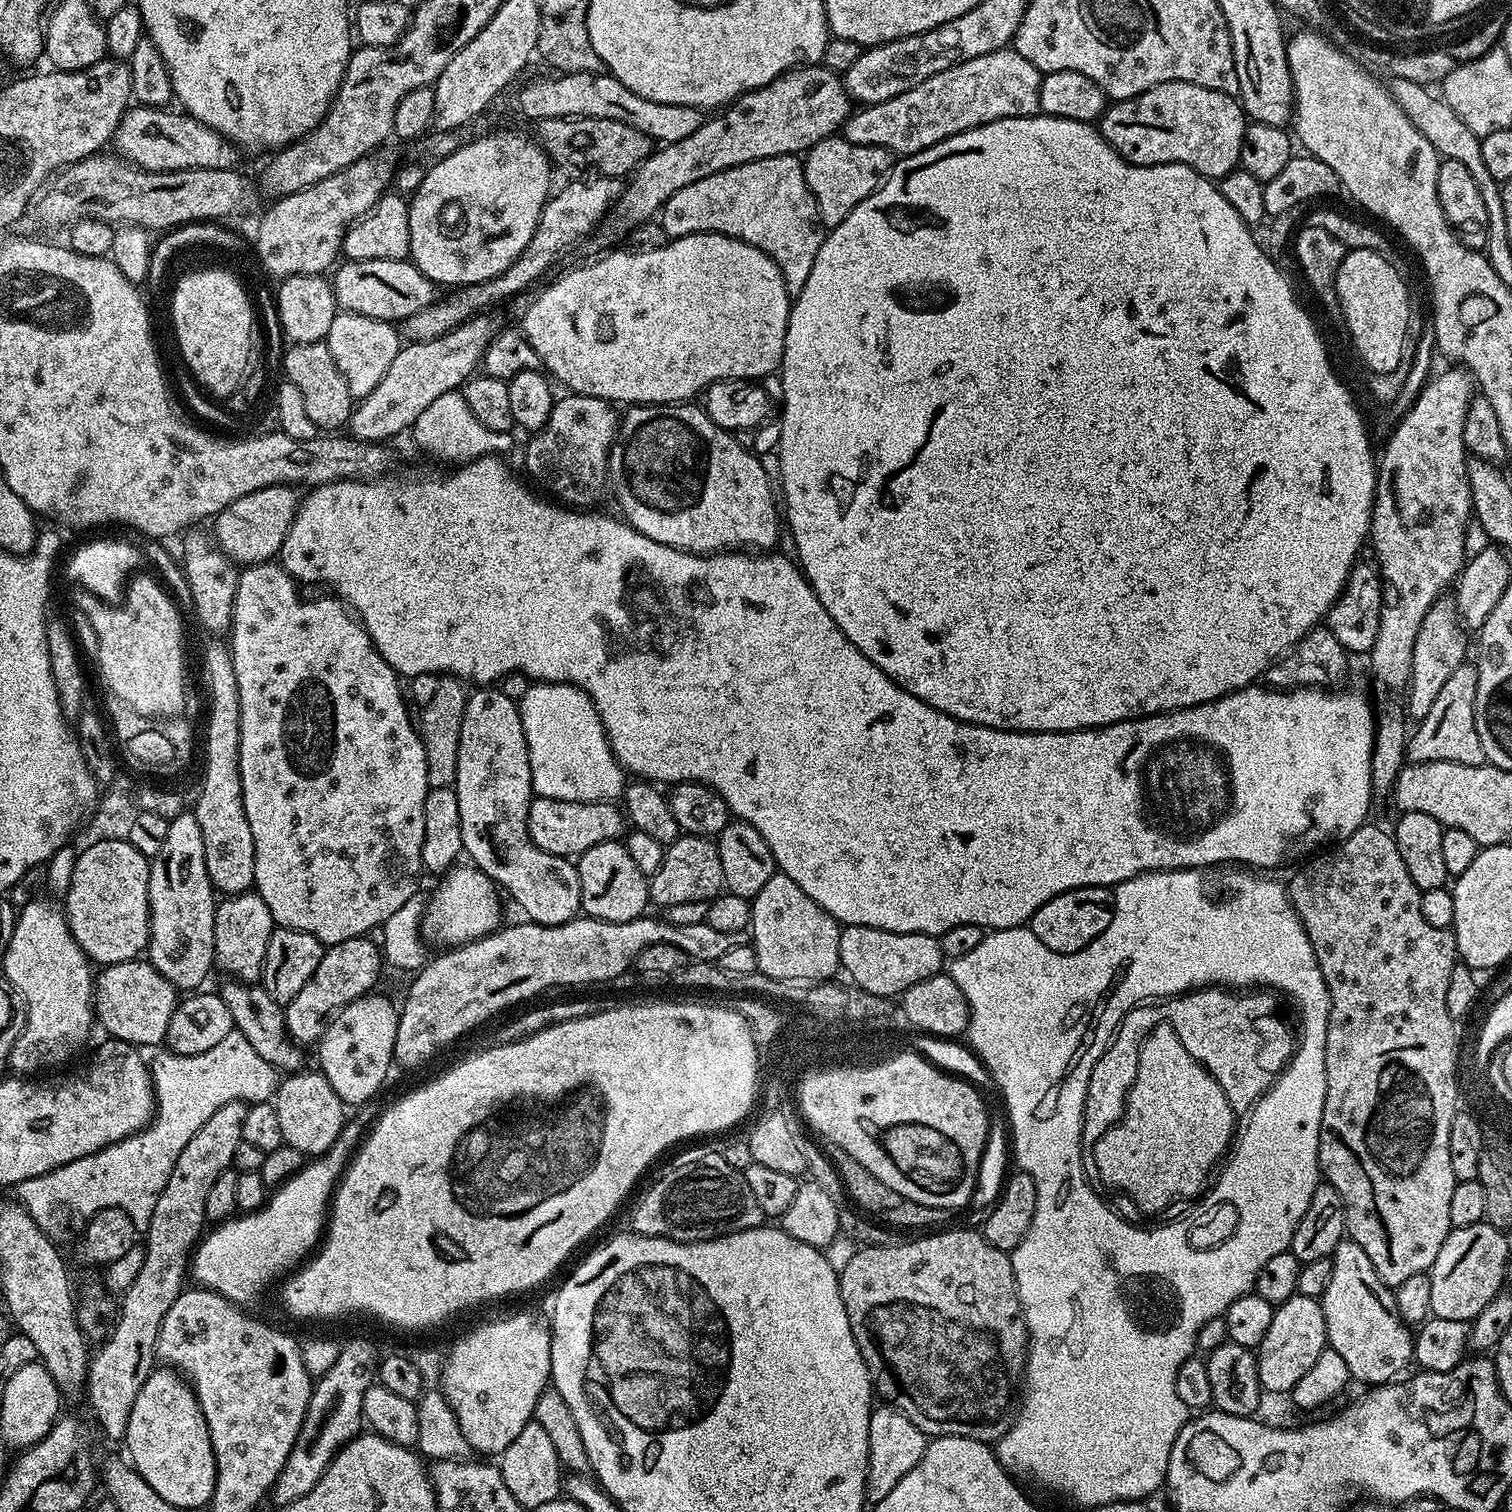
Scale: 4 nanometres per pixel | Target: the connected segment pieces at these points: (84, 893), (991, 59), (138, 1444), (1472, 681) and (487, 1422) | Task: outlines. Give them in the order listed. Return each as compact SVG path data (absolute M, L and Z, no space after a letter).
M128 840L98 841L81 847L74 864L73 878L68 891L62 896L64 917L68 919L74 942L82 946L93 965L103 966L135 960L147 949L150 934L148 913L148 887L150 886L150 860L143 856Z
M1011 47L999 48L996 52L982 54L982 58L970 58L958 66L950 66L950 70L934 74L926 78L926 82L908 88L886 102L861 107L861 112L853 111L844 121L842 135L844 139L858 146L886 148L900 158L913 156L915 152L926 150L954 134L962 134L995 120L1037 115L1040 112L1041 79L1042 74L1034 66L1034 62L1026 62L1026 58L1022 58L1022 54L1018 54Z
M171 1366L157 1367L146 1378L134 1406L122 1441L128 1447L127 1459L158 1498L174 1502L186 1510L209 1503L216 1485L216 1459L210 1442L210 1430L202 1406L191 1383Z
M1466 662L1450 674L1450 679L1442 686L1430 714L1416 725L1416 733L1406 740L1406 756L1411 763L1422 762L1458 762L1466 766L1478 766L1485 763L1482 742L1478 738L1476 725L1476 687L1478 674L1475 663Z
M520 1312L517 1316L508 1316L497 1324L484 1324L473 1332L468 1332L452 1348L442 1364L442 1391L448 1405L458 1418L458 1426L468 1442L469 1449L475 1453L485 1452L485 1457L492 1458L506 1450L518 1434L522 1434L522 1426L533 1423L536 1414L536 1403L545 1388L549 1387L552 1375L550 1362L550 1346L552 1334L547 1323L544 1324L536 1316L528 1312Z

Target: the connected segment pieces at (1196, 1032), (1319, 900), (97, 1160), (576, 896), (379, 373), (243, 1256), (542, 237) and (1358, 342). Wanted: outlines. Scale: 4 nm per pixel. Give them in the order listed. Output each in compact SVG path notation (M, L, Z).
M1209 986L1165 999L1164 1008L1156 1008L1157 1021L1169 1024L1180 1033L1182 1046L1186 1046L1193 1058L1215 1077L1233 1112L1248 1110L1248 1104L1254 1106L1281 1074L1277 1068L1268 1068L1266 1074L1260 1072L1256 1064L1256 1042L1250 1032L1250 1018L1272 1020L1274 1014L1278 1014L1278 1018L1284 1017L1284 1012L1281 1005L1276 1004L1275 995L1255 996L1254 993L1252 990Z
M1366 822L1361 828L1354 830L1354 834L1350 834L1346 839L1339 841L1339 843L1332 847L1324 850L1329 850L1329 852L1321 851L1319 854L1316 854L1321 854L1321 856L1313 855L1311 857L1313 860L1310 861L1305 868L1298 869L1297 872L1293 874L1292 881L1287 881L1286 884L1288 900L1292 903L1292 909L1298 914L1298 918L1310 938L1310 946L1314 946L1314 954L1318 958L1318 966L1322 970L1322 978L1326 982L1326 990L1330 994L1330 1002L1332 1003L1330 1006L1328 1029L1326 1030L1326 1102L1322 1106L1322 1126L1320 1127L1320 1137L1318 1138L1318 1158L1320 1159L1320 1171L1323 1179L1327 1181L1327 1183L1332 1184L1334 1190L1338 1190L1338 1194L1344 1203L1347 1235L1354 1242L1358 1242L1358 1246L1362 1246L1362 1250L1366 1250L1366 1258L1370 1258L1370 1262L1374 1262L1374 1270L1378 1270L1378 1278L1382 1278L1384 1284L1395 1290L1402 1282L1406 1282L1406 1278L1425 1275L1425 1273L1431 1269L1434 1258L1438 1258L1438 1250L1442 1250L1442 1242L1446 1242L1448 1233L1453 1229L1452 1223L1450 1222L1450 1198L1454 1195L1454 1186L1456 1185L1457 1179L1454 1174L1454 1169L1450 1166L1450 1122L1454 1122L1458 1111L1458 1105L1456 1105L1456 1096L1458 1098L1456 1028L1458 1028L1458 1024L1457 1021L1452 1019L1450 1010L1446 1010L1446 989L1450 987L1450 974L1458 962L1456 955L1456 934L1451 928L1435 928L1434 926L1430 926L1430 922L1426 922L1426 918L1422 918L1422 906L1420 905L1421 890L1418 886L1414 886L1414 878L1410 878L1410 874L1406 871L1406 862L1402 862L1402 854L1398 854L1396 838L1391 831L1383 832L1382 829L1375 828L1372 822Z
M233 1030L230 1034L226 1034L226 1038L222 1038L222 1042L218 1042L218 1046L214 1046L211 1050L206 1050L206 1054L178 1054L171 1050L160 1051L155 1053L157 1056L154 1057L153 1060L150 1060L152 1089L156 1092L156 1110L152 1117L152 1122L148 1127L143 1128L140 1132L135 1132L132 1136L122 1138L102 1150L98 1150L94 1154L86 1154L86 1158L78 1158L74 1162L66 1162L66 1166L58 1166L52 1172L42 1174L38 1178L26 1178L21 1184L15 1185L15 1199L28 1211L30 1218L34 1218L34 1222L38 1222L38 1226L47 1236L60 1238L60 1235L64 1232L64 1222L70 1219L71 1216L87 1218L95 1214L98 1210L106 1210L107 1208L126 1210L126 1214L130 1214L130 1222L134 1222L134 1226L137 1230L147 1229L148 1223L150 1222L150 1214L154 1214L154 1206L158 1203L158 1194L162 1194L162 1186L166 1186L166 1178L170 1178L170 1170L174 1170L174 1162L178 1162L178 1154L182 1154L182 1150L186 1147L186 1142L190 1142L190 1138L194 1138L194 1134L198 1134L199 1128L201 1128L219 1108L226 1106L226 1102L242 1100L248 1104L262 1104L271 1101L273 1097L275 1097L278 1083L276 1068L270 1066L270 1062L266 1062L266 1058L261 1058L261 1056L255 1052L254 1046L250 1046L250 1042L246 1042L246 1038L242 1038L240 1032Z
M480 686L468 692L466 710L462 714L462 730L458 734L458 770L454 787L467 859L481 868L505 893L508 891L531 923L554 926L577 919L581 906L580 875L576 864L567 856L555 856L546 854L546 850L538 850L530 838L528 815L534 793L526 730L522 726L519 703L506 698L498 686Z
M340 310L334 322L330 322L326 343L330 354L334 354L338 370L342 370L342 378L346 378L346 386L350 386L352 397L363 398L378 386L386 374L390 362L402 347L402 336L395 323Z
M370 1099L359 1105L353 1111L354 1116L345 1121L330 1150L307 1161L298 1174L271 1193L263 1208L229 1217L219 1221L214 1230L209 1229L190 1258L191 1279L194 1278L197 1285L226 1297L233 1304L244 1306L246 1302L256 1299L274 1278L299 1265L315 1249L314 1244L319 1243L336 1183L359 1149L367 1130L380 1117L382 1106L377 1102Z
M589 176L578 180L568 180L565 188L553 191L544 204L542 214L538 218L538 226L534 230L534 238L530 238L528 248L502 274L481 284L466 284L457 287L448 296L448 300L438 298L426 310L418 310L402 321L402 336L405 341L426 341L444 336L451 328L456 328L473 316L483 313L491 304L499 300L508 300L519 292L524 292L539 276L548 272L548 267L563 252L568 252L579 240L584 240L596 227L605 223L616 200L620 197L622 184L619 179L610 176Z
M1353 248L1345 251L1336 275L1335 303L1340 303L1352 344L1372 374L1395 373L1402 362L1402 346L1410 338L1408 288L1392 262L1374 250Z

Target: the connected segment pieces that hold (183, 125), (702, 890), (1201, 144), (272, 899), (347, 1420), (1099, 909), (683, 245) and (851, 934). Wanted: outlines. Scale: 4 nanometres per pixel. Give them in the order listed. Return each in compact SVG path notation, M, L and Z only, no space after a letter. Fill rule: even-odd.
M132 106L124 113L114 137L114 148L129 164L147 172L173 172L191 168L231 168L233 145L219 132L183 111Z
M681 834L673 844L665 847L662 866L658 866L649 879L648 895L653 905L661 904L661 909L667 910L682 902L711 902L721 895L723 888L722 862L715 843L706 836Z
M1181 80L1159 84L1129 100L1109 103L1098 121L1104 141L1131 164L1185 164L1213 182L1238 167L1245 127L1246 113L1237 97Z
M269 562L269 563L266 563L266 564L249 564L249 565L247 565L247 567L245 567L245 568L244 568L244 569L243 569L243 571L241 571L241 572L240 572L240 581L239 581L239 582L238 582L238 590L237 590L237 591L236 591L236 597L235 597L235 598L234 598L234 606L233 606L233 607L232 607L232 626L231 626L231 629L230 629L230 637L231 637L231 636L232 636L232 640L231 640L231 639L230 639L230 651L231 651L231 653L232 653L232 665L233 665L233 666L234 666L234 674L235 674L235 675L236 675L236 685L237 685L237 686L238 686L238 698L239 698L239 699L240 699L240 777L241 777L241 778L242 778L242 802L243 802L243 803L244 803L244 809L245 809L245 810L246 810L246 822L250 822L250 834L254 834L254 858L255 858L255 859L256 859L256 861L255 861L255 862L254 862L254 878L255 878L255 879L256 879L256 882L255 882L255 885L254 885L254 891L256 891L256 892L257 892L257 894L258 894L258 895L259 895L259 896L260 896L260 897L261 897L261 898L262 898L262 902L266 902L266 906L270 906L270 914L271 914L271 915L272 915L272 922L273 922L273 925L276 925L276 926L279 926L279 927L282 927L282 928L289 928L289 929L290 929L290 930L302 930L302 931L303 931L303 932L305 932L305 933L306 933L306 934L314 934L314 938L318 938L318 939L319 939L319 940L320 940L320 941L322 941L322 942L323 942L323 943L324 943L324 945L326 945L326 946L327 946L327 945L329 945L329 944L337 944L337 943L338 943L338 942L346 942L346 938L354 938L354 937L355 937L355 936L368 936L368 935L369 935L369 933L371 933L371 931L370 931L370 930L371 930L371 928L374 928L374 930L376 930L376 929L379 929L379 928L380 928L380 927L381 927L381 925L383 925L383 924L384 924L384 923L385 923L385 922L386 922L386 920L387 920L387 919L388 919L388 918L390 918L390 914L393 914L393 913L395 913L395 912L397 912L397 911L398 911L398 910L399 910L399 909L401 909L401 907L402 907L402 906L403 906L403 905L405 905L405 903L406 903L406 902L407 902L407 901L409 901L409 900L410 900L410 898L411 898L411 897L412 897L412 896L413 896L413 895L415 895L415 894L416 894L416 893L417 893L417 892L418 892L418 886L416 886L416 883L418 883L418 882L419 882L419 880L420 880L420 876L421 876L421 877L422 877L422 865L421 865L421 862L420 862L420 855L421 855L421 854L422 854L422 842L423 842L423 841L424 841L424 803L425 803L425 802L426 802L426 794L427 794L427 793L428 793L428 790L429 790L429 787L428 787L428 775L427 775L427 774L426 774L426 750L425 750L425 749L424 749L424 743L422 743L422 741L421 741L421 740L420 740L420 734L419 734L419 731L418 731L418 728L417 728L417 725L416 725L416 724L415 724L415 723L414 723L414 720L413 720L413 717L412 717L412 720L411 720L411 718L410 718L410 717L408 717L408 708L407 708L407 706L406 706L406 705L404 705L404 696L403 696L403 694L402 694L402 693L400 693L400 684L399 684L399 682L400 682L400 683L401 683L401 681L400 681L400 680L399 680L399 679L398 679L398 674L397 674L397 672L396 672L396 671L395 671L395 670L394 670L394 669L393 669L393 668L391 668L391 667L390 667L390 666L389 666L389 664L388 664L388 663L386 663L386 662L385 662L385 661L384 661L384 659L383 659L383 658L382 658L382 654L381 654L381 653L380 653L380 652L379 652L379 651L378 651L378 650L377 650L377 648L376 648L376 647L375 647L375 646L374 646L374 642L373 642L373 641L372 641L372 636L371 636L371 634L369 634L369 633L368 633L368 632L367 632L367 630L366 630L366 629L364 629L364 626L363 626L363 624L361 624L361 623L360 623L360 621L359 621L359 619L357 619L357 617L356 617L356 616L355 616L355 615L353 615L353 613L352 613L352 612L351 612L351 611L349 611L349 609L348 609L348 608L347 608L347 607L345 607L345 605L344 605L344 604L343 604L343 603L341 603L341 601L340 601L340 600L339 600L339 599L336 599L336 598L331 598L331 599L332 599L332 600L299 600L299 598L298 598L298 597L296 597L296 588L297 588L297 589L298 589L298 584L297 584L297 581L295 581L295 580L293 580L293 578L292 578L292 576L291 576L291 574L290 574L290 573L289 573L289 572L287 572L287 571L286 571L286 569L285 569L285 568L281 568L281 567L280 567L280 565L279 565L279 563L276 563L276 562Z
M368 1340L343 1341L340 1344L338 1362L334 1362L334 1366L330 1366L330 1370L326 1370L326 1374L313 1383L312 1397L300 1433L290 1450L290 1458L286 1458L286 1466L282 1466L276 1486L270 1493L277 1505L289 1504L310 1494L310 1490L318 1486L318 1478L322 1478L340 1449L361 1431L364 1414L362 1398L366 1398L366 1390L374 1383L375 1356L376 1352Z
M1111 887L1066 890L1050 898L1046 906L1042 906L1032 915L1030 927L1038 942L1042 942L1042 946L1050 946L1052 952L1063 956L1074 954L1094 942L1094 938L1098 938L1098 934L1102 934L1102 930L1110 926L1113 907L1114 892Z
M695 232L689 236L678 236L669 239L668 244L658 250L623 251L608 252L605 256L598 257L592 265L584 264L581 268L572 268L569 272L562 273L553 284L546 285L524 308L524 317L521 318L520 324L518 323L519 331L523 332L530 346L534 346L537 361L557 385L565 384L568 387L565 389L569 393L578 396L593 396L615 402L617 405L624 404L623 406L679 404L699 397L705 390L719 385L721 380L756 382L780 368L786 346L786 326L792 309L792 300L786 290L782 270L765 252L717 232Z
M850 924L841 927L840 934L839 967L855 987L875 996L899 997L910 986L937 975L941 971L940 964L945 963L939 939L925 932L887 932Z

